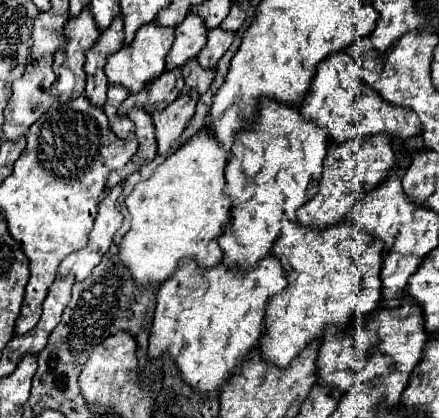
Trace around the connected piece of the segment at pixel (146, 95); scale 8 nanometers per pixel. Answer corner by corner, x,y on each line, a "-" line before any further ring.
181,69
163,71
153,83
143,87
143,91
131,93
119,107
119,115
127,115
127,111
131,107
143,107
147,111
161,111
169,103
175,101
175,97
181,93
181,89
183,89

